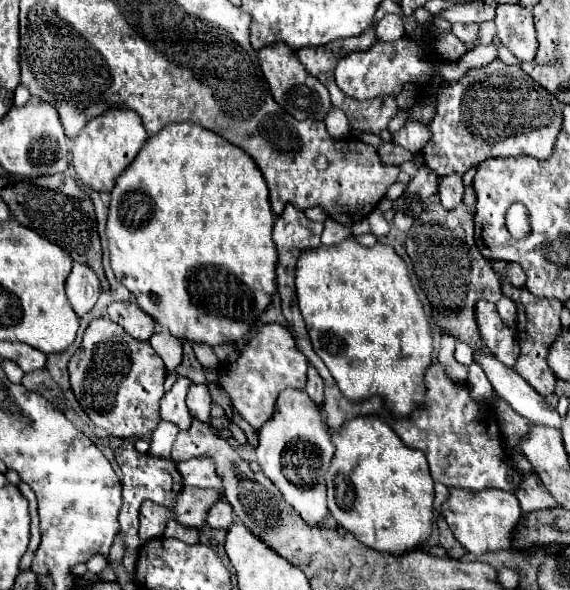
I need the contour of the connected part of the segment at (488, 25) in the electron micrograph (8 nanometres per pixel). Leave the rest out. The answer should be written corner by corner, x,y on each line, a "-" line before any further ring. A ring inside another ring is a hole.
486,21
486,23
480,23
480,37
478,37
478,43
480,45
488,45
496,35
496,27
494,27
494,21

